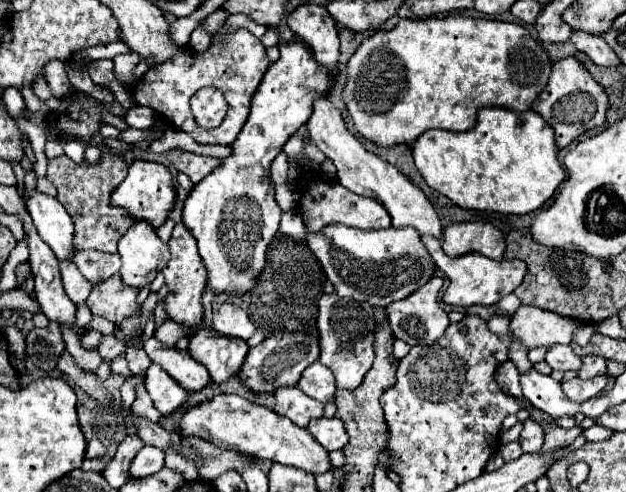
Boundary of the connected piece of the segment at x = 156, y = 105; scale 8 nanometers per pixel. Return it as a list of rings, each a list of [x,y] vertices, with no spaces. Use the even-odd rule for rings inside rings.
[[[237,30],[225,38],[225,42],[213,42],[207,52],[199,54],[185,46],[185,56],[173,56],[161,64],[161,68],[149,70],[133,88],[133,96],[137,104],[153,108],[159,116],[167,118],[173,126],[193,136],[199,144],[231,144],[235,136],[241,132],[241,120],[247,120],[251,98],[259,88],[265,70],[269,68],[269,60],[265,56],[265,46],[249,34],[247,30]],[[203,86],[215,86],[225,94],[229,102],[229,112],[219,128],[213,132],[205,132],[205,128],[197,128],[191,112],[189,112],[189,98]],[[185,120],[185,122],[183,122]]]

